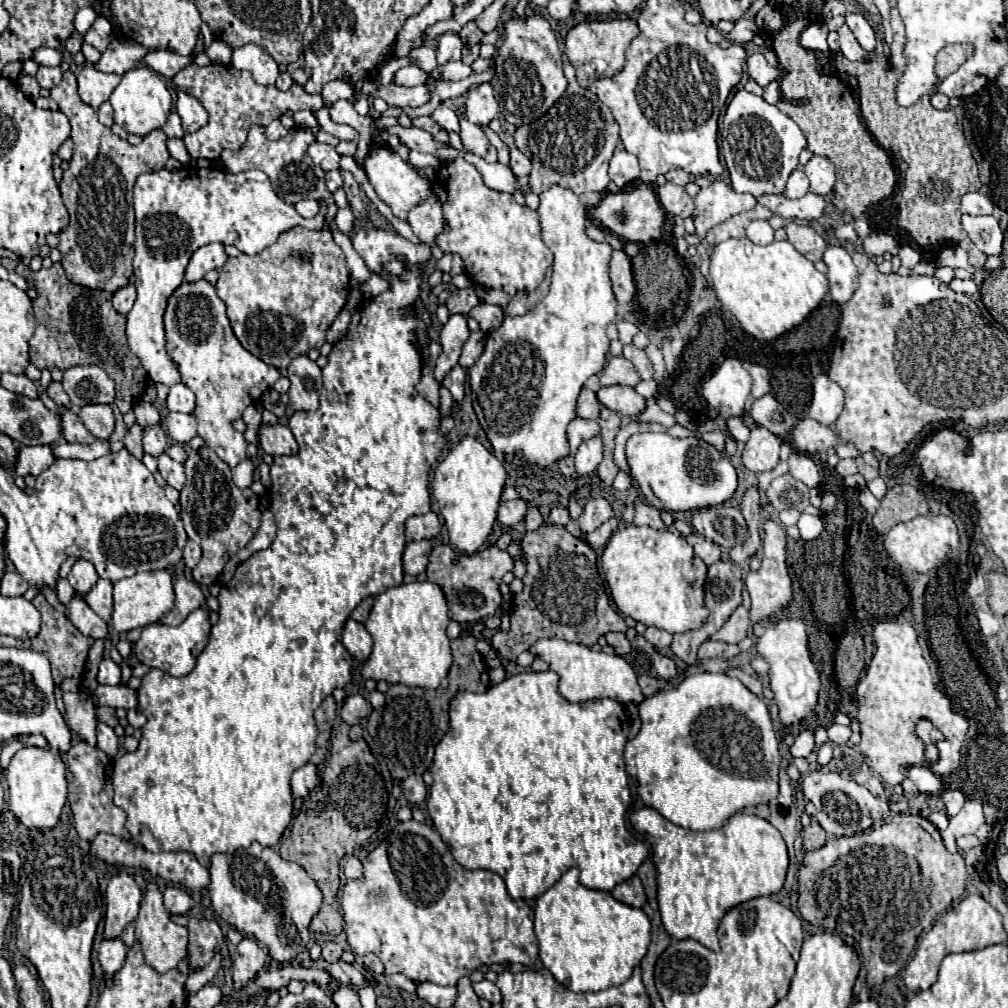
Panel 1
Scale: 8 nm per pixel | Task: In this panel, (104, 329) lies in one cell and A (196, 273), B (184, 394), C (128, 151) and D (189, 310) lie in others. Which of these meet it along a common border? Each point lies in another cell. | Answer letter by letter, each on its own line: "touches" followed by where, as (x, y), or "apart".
A: apart
B: apart
C: touches (81, 285)
D: apart

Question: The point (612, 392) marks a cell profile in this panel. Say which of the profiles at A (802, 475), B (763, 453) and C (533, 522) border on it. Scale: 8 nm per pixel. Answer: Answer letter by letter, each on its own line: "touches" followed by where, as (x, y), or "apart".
A: apart
B: apart
C: apart

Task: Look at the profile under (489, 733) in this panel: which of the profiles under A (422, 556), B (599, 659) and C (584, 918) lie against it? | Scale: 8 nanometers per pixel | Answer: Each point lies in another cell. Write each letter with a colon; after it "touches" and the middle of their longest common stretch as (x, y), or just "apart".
A: apart
B: touches (583, 701)
C: touches (579, 882)

